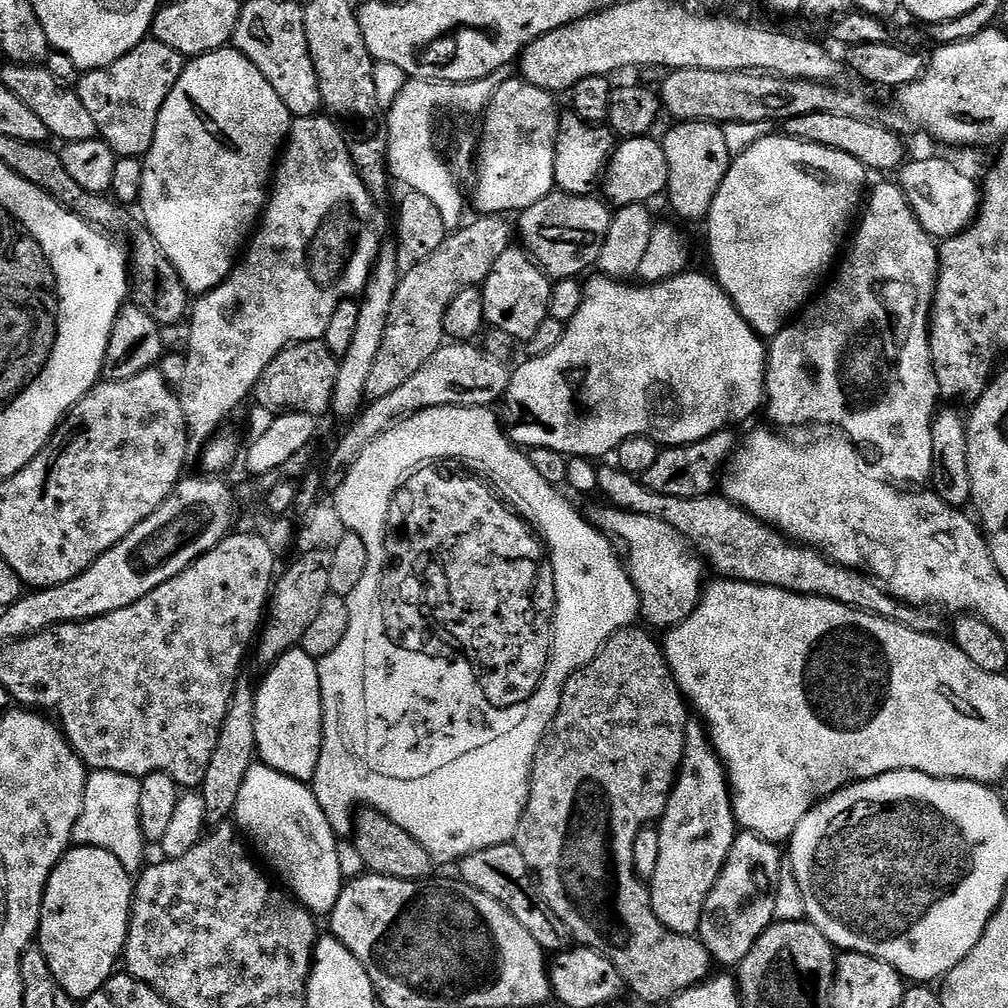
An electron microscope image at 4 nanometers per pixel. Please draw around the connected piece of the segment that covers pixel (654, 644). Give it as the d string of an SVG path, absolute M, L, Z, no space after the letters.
M629 626L623 628L620 632L615 632L609 640L604 643L600 648L600 653L587 664L585 668L579 668L579 670L574 673L571 678L566 682L566 686L562 690L562 702L560 703L560 709L558 714L552 719L552 724L548 727L547 734L542 738L542 742L538 746L538 750L534 754L534 762L532 763L532 781L528 787L528 801L524 807L524 813L520 819L520 825L516 831L514 837L514 843L518 850L522 850L522 858L526 858L526 866L530 869L533 874L533 877L536 881L537 888L540 889L540 897L544 899L544 905L546 905L549 910L551 910L554 915L560 919L562 923L566 926L566 930L571 934L573 941L577 945L583 946L585 948L593 948L598 954L602 954L607 960L614 964L614 970L618 970L618 974L624 979L627 991L630 993L633 992L640 1000L645 1000L648 1004L660 1004L663 1005L669 1000L673 1000L678 994L682 994L686 990L695 988L697 984L704 983L705 980L709 979L714 972L714 961L712 955L706 950L706 946L700 941L696 936L683 936L682 934L674 934L674 930L670 930L666 926L662 926L662 922L658 922L658 914L654 914L652 909L652 893L646 887L645 881L641 880L637 876L636 871L634 870L634 842L638 838L638 834L646 826L651 825L653 822L659 821L660 817L663 816L666 806L668 805L668 799L672 793L672 788L676 784L676 776L680 773L680 767L682 766L682 758L684 757L684 747L686 746L686 726L690 723L690 708L686 703L683 694L680 693L680 687L678 682L673 678L672 671L670 666L666 662L664 657L664 650L659 639L655 640L651 636L653 633L651 631L643 632L640 629L640 626Z

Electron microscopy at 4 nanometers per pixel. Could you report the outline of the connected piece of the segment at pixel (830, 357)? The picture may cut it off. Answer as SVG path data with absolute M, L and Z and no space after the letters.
M899 183L880 184L871 192L872 189L867 193L855 229L856 237L854 232L831 277L832 285L830 280L795 319L785 324L777 336L771 337L767 345L768 378L762 408L765 413L768 411L771 423L780 430L804 428L807 424L841 428L844 431L841 433L853 444L869 453L876 452L880 459L879 471L891 483L924 486L932 478L932 418L938 401L928 341L932 293L936 290L938 271L938 244L922 230Z

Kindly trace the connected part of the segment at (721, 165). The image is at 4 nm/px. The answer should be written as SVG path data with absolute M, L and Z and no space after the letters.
M676 122L671 126L662 136L668 171L666 199L674 215L684 220L707 221L710 206L714 206L714 198L718 198L718 190L722 190L722 182L734 159L730 146L726 146L726 134L721 125L706 122Z

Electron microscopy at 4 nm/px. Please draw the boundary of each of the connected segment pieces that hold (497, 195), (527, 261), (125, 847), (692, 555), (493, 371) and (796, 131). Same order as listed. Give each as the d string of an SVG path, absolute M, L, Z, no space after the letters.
M513 78L510 82L502 82L502 87L498 89L498 94L490 102L490 106L482 113L484 120L484 133L478 136L478 151L476 153L476 162L474 165L474 177L476 176L476 189L470 192L470 204L477 209L477 213L486 216L498 216L501 214L519 214L534 206L534 202L542 202L556 188L556 179L554 178L554 154L556 153L556 125L558 123L558 111L556 112L557 97L551 92L542 90L522 78Z
M513 246L494 262L482 285L482 306L487 327L497 328L512 340L525 342L538 331L538 326L549 317L550 294L553 281L528 255L523 247Z
M89 771L82 814L72 831L72 844L106 850L114 854L130 874L139 873L146 864L146 841L140 828L140 780L117 772Z
M611 506L603 507L590 512L592 525L618 544L620 540L623 563L640 599L640 616L648 619L653 629L675 628L695 610L696 603L700 601L700 593L706 587L705 561L697 555L688 540L682 538L674 526L666 526L662 518L650 518L637 512L621 512L619 508Z
M448 342L440 348L422 370L418 370L403 384L402 390L394 390L386 394L386 398L371 401L361 411L360 415L351 421L352 429L341 438L328 460L328 465L322 471L322 484L325 489L335 490L344 481L344 475L361 454L382 433L388 431L393 424L412 416L415 412L431 408L486 408L503 401L510 368L500 360L487 356L472 342Z
M802 114L798 118L783 121L783 135L801 140L807 144L826 146L830 150L842 150L850 158L858 158L865 170L872 168L876 172L892 172L905 163L904 144L888 128L880 124L871 124L871 119L846 118L842 114Z

